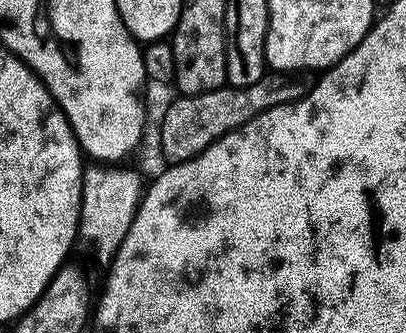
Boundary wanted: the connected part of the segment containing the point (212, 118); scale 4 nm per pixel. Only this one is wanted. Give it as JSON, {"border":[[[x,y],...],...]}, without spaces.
{"border":[[[269,71],[259,79],[259,83],[251,83],[251,87],[239,87],[238,89],[222,87],[190,97],[174,96],[174,101],[166,107],[165,114],[159,122],[166,162],[190,161],[207,147],[211,147],[211,143],[215,143],[223,135],[255,119],[255,115],[271,107],[291,105],[294,101],[303,99],[309,94],[314,84],[314,78],[305,71]]]}

